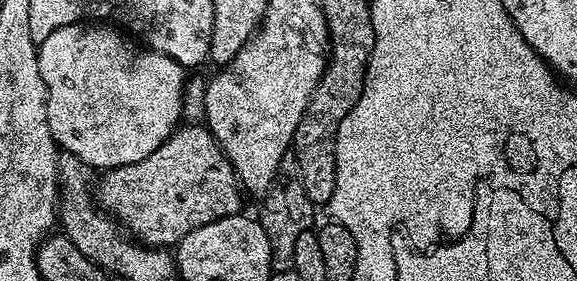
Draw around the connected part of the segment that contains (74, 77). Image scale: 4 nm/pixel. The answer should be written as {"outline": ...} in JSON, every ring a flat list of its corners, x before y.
{"outline":[[107,23,61,27,53,31,49,39,38,42,37,48,41,79,45,79,47,92,49,131,62,152,77,155,77,159,92,170,106,171,129,163,141,163,141,159,153,155,161,143,168,141,180,124,188,70,169,59,169,55,161,55,136,43,122,28]]}

